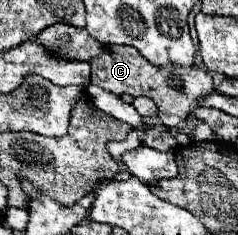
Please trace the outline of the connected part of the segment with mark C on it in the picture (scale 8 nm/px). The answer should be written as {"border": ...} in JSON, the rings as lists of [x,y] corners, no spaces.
{"border":[[[106,45],[102,55],[92,59],[90,65],[92,65],[92,79],[90,79],[90,83],[98,85],[98,87],[102,87],[102,89],[106,89],[106,91],[110,91],[114,95],[128,93],[132,97],[138,97],[138,95],[150,97],[158,105],[158,115],[160,115],[160,119],[162,119],[162,123],[166,127],[178,127],[180,121],[186,121],[190,117],[190,113],[200,107],[198,101],[202,97],[206,97],[206,93],[212,91],[210,75],[200,71],[200,69],[186,69],[186,73],[190,73],[192,77],[194,77],[194,73],[198,75],[200,95],[198,93],[188,93],[188,91],[184,91],[184,87],[172,85],[172,79],[170,79],[172,73],[168,69],[154,67],[132,46]]]}

